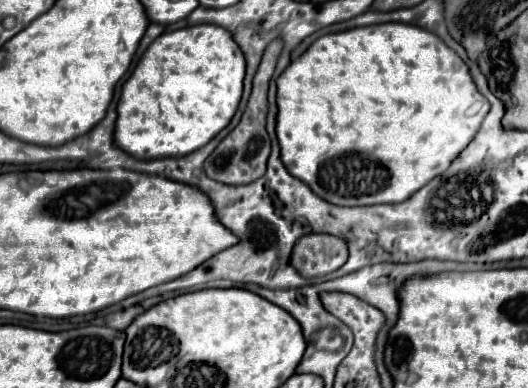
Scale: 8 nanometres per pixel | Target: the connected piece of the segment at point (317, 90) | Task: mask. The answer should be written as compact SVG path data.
M386 22L386 24L372 24L362 28L352 28L344 32L334 32L318 38L298 60L294 60L278 82L278 122L276 122L276 136L280 142L282 162L290 174L294 174L298 180L306 182L306 186L312 188L314 194L324 198L326 202L332 202L336 206L366 206L366 204L394 204L408 200L416 190L426 186L432 178L440 176L448 166L454 162L454 158L466 148L466 144L472 142L476 136L482 120L486 118L490 110L490 102L478 92L476 82L468 70L468 64L452 50L448 48L436 34L404 24L404 22Z

